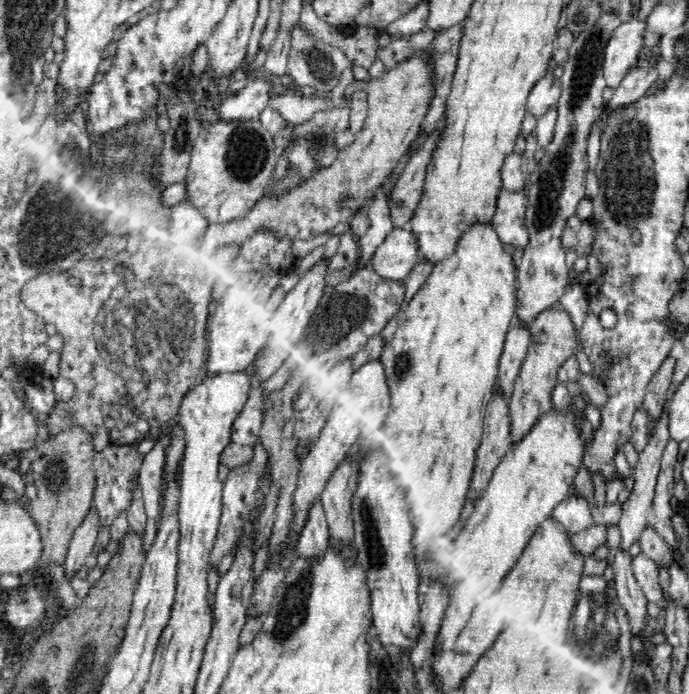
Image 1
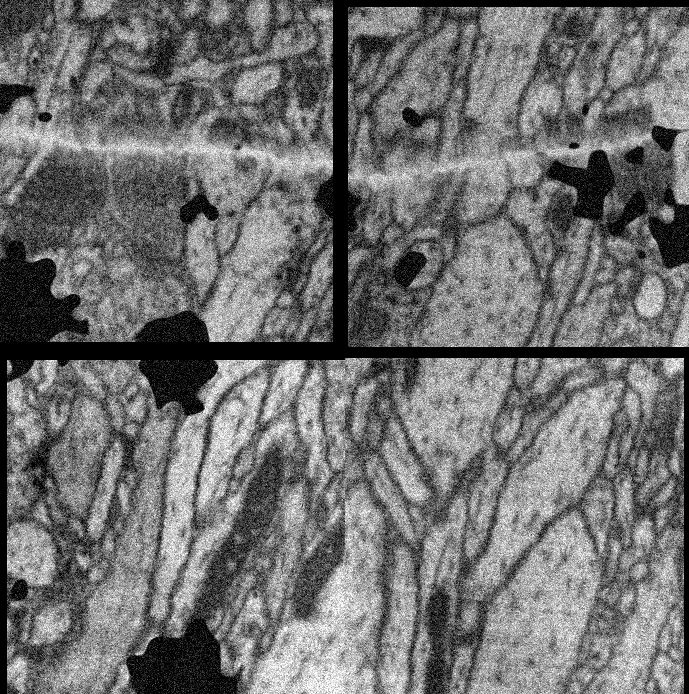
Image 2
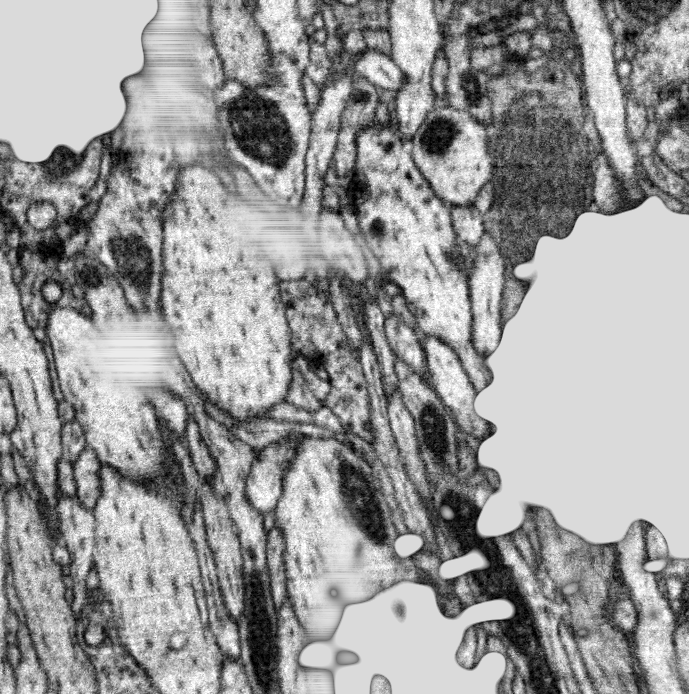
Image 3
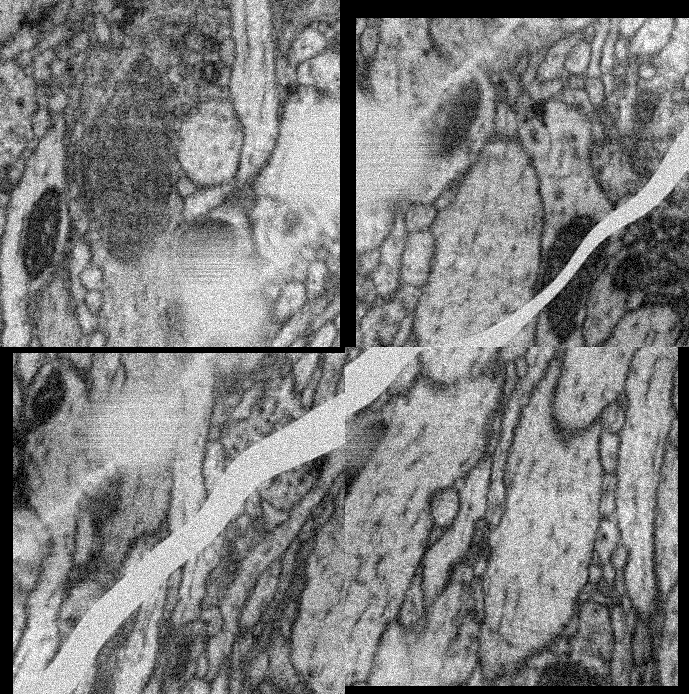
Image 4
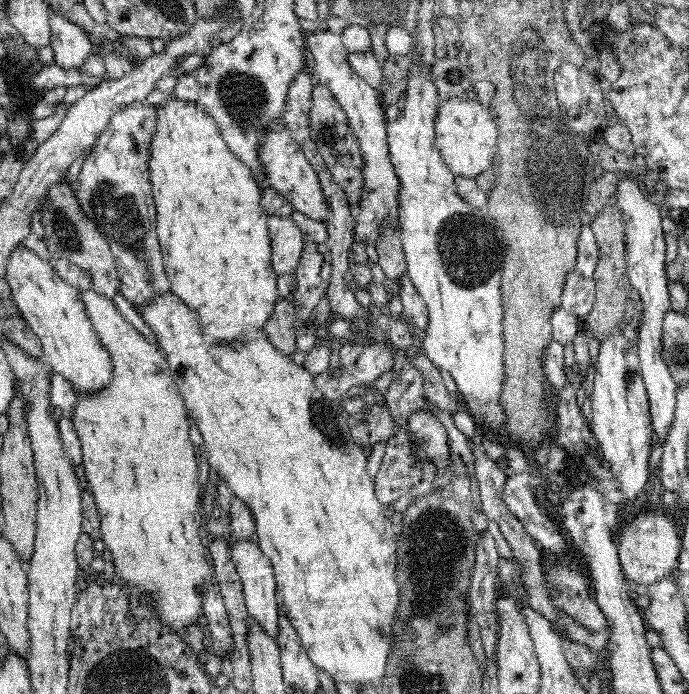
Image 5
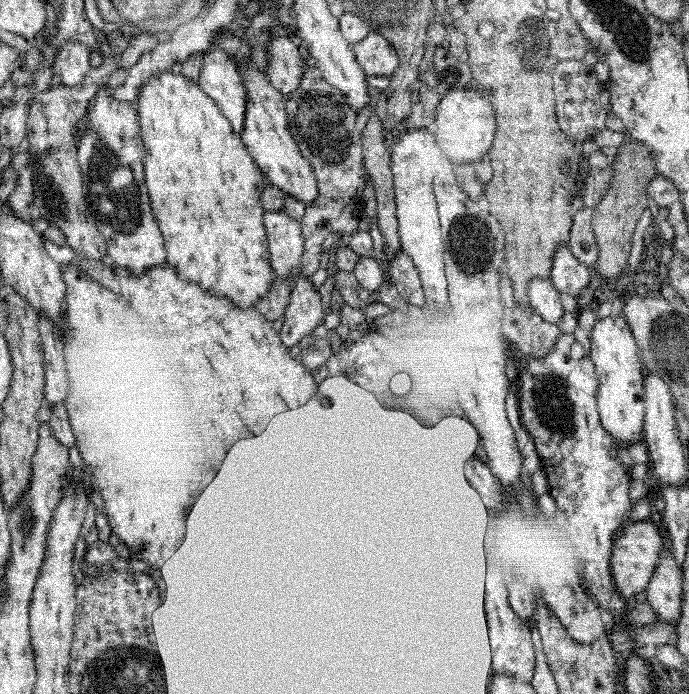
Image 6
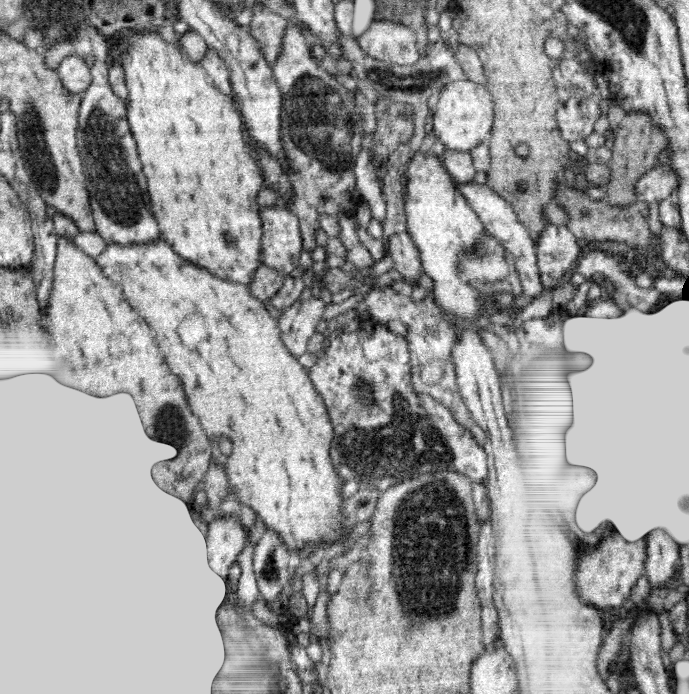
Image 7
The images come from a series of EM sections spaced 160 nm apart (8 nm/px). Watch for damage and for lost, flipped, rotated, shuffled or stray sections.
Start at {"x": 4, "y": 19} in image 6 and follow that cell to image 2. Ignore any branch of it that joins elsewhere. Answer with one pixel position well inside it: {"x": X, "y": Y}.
{"x": 625, "y": 63}

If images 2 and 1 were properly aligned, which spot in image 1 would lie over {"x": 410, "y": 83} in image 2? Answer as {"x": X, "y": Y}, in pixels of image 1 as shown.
{"x": 410, "y": 69}

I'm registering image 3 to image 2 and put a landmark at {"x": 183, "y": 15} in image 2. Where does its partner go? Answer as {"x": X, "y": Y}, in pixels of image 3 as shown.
{"x": 483, "y": 20}

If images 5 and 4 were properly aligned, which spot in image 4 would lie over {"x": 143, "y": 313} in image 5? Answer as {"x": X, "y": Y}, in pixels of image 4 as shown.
{"x": 565, "y": 330}

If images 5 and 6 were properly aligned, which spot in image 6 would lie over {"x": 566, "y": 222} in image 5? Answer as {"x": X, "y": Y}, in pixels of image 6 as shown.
{"x": 566, "y": 222}

